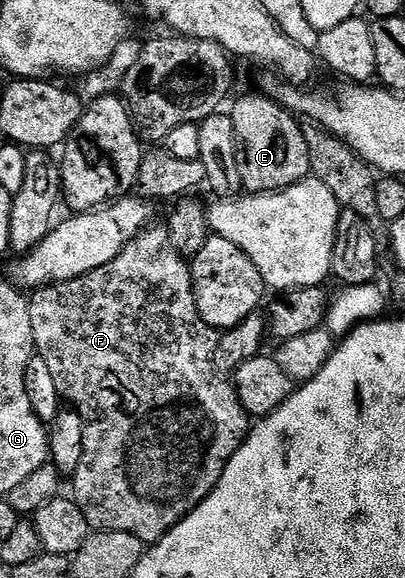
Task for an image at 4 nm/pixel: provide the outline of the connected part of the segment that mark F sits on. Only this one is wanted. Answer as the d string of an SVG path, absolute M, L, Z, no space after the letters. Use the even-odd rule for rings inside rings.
M150 225L134 236L123 248L123 252L119 252L119 256L111 260L111 264L103 264L103 268L87 272L75 280L54 282L51 286L34 289L29 298L31 332L36 353L43 360L47 360L48 366L51 367L55 388L59 388L62 399L76 410L77 415L85 422L83 460L71 475L71 497L94 531L127 532L146 544L159 541L217 487L223 476L223 468L227 468L231 456L235 456L237 449L244 444L251 429L251 415L245 411L239 400L237 390L233 386L233 375L245 363L246 358L256 358L262 353L261 345L264 344L265 338L267 339L267 323L260 313L247 316L243 324L230 330L214 330L202 320L193 295L193 271L190 263L173 247L168 229L164 225L157 225Z

